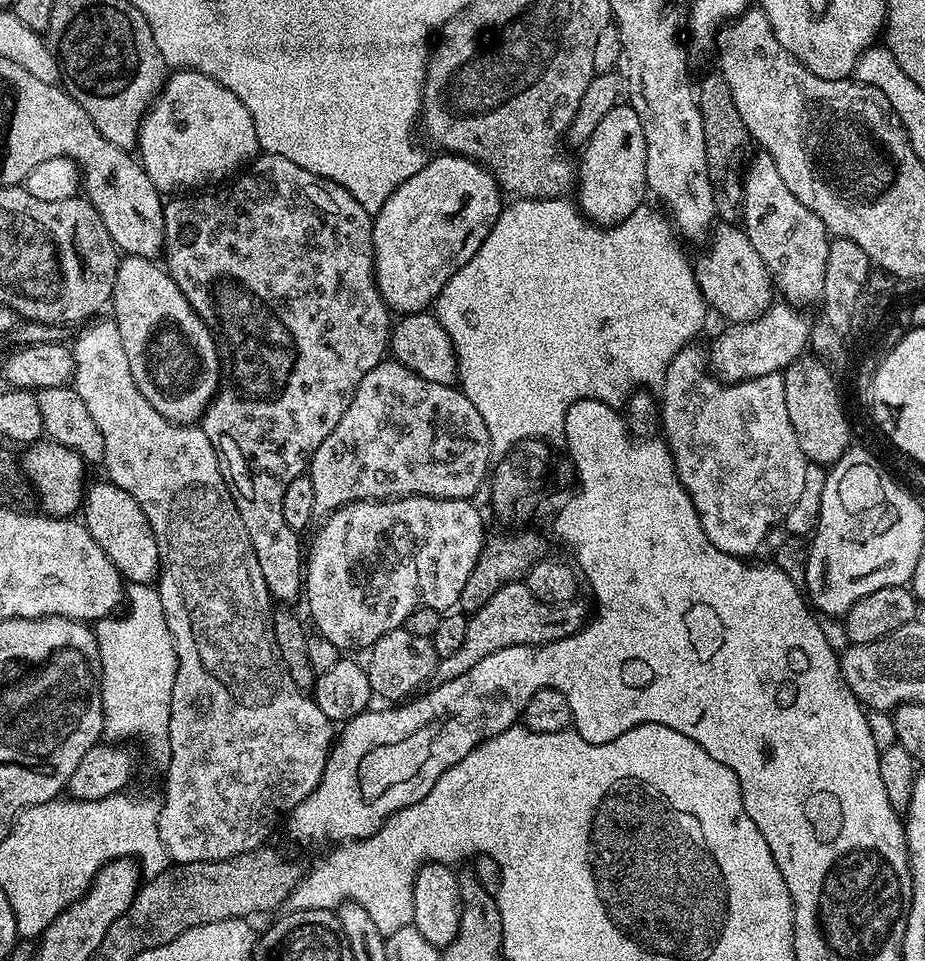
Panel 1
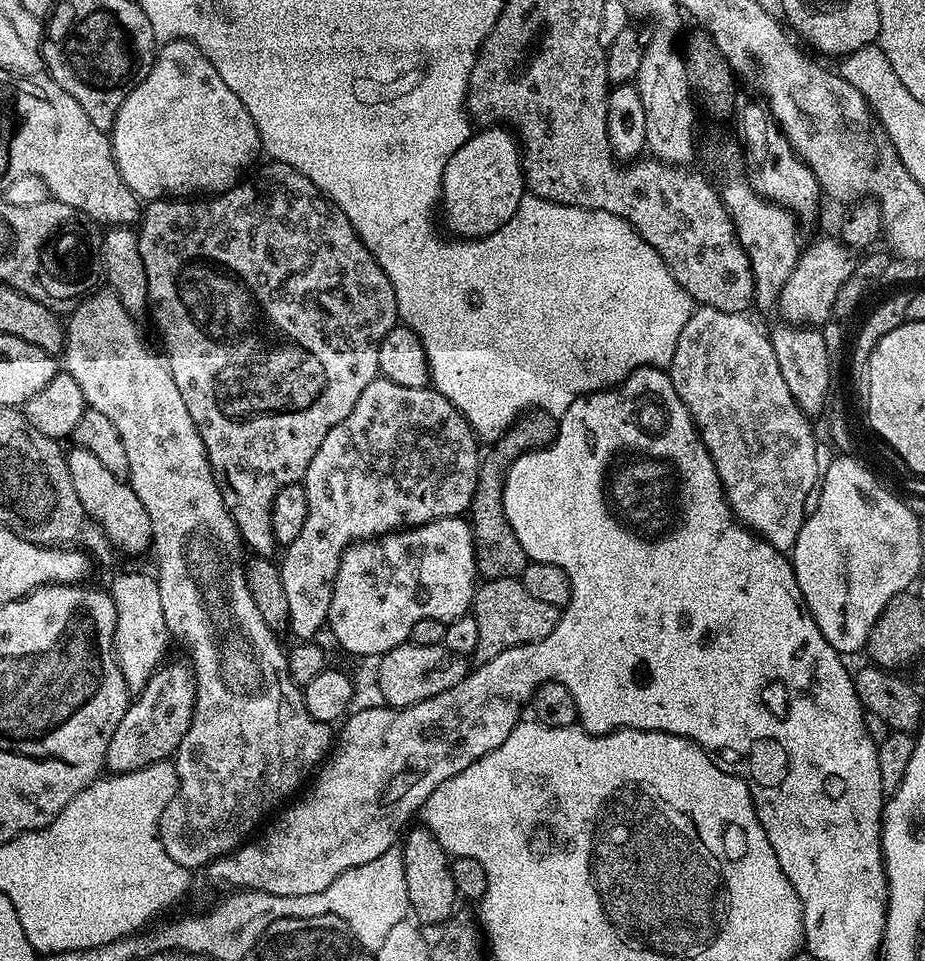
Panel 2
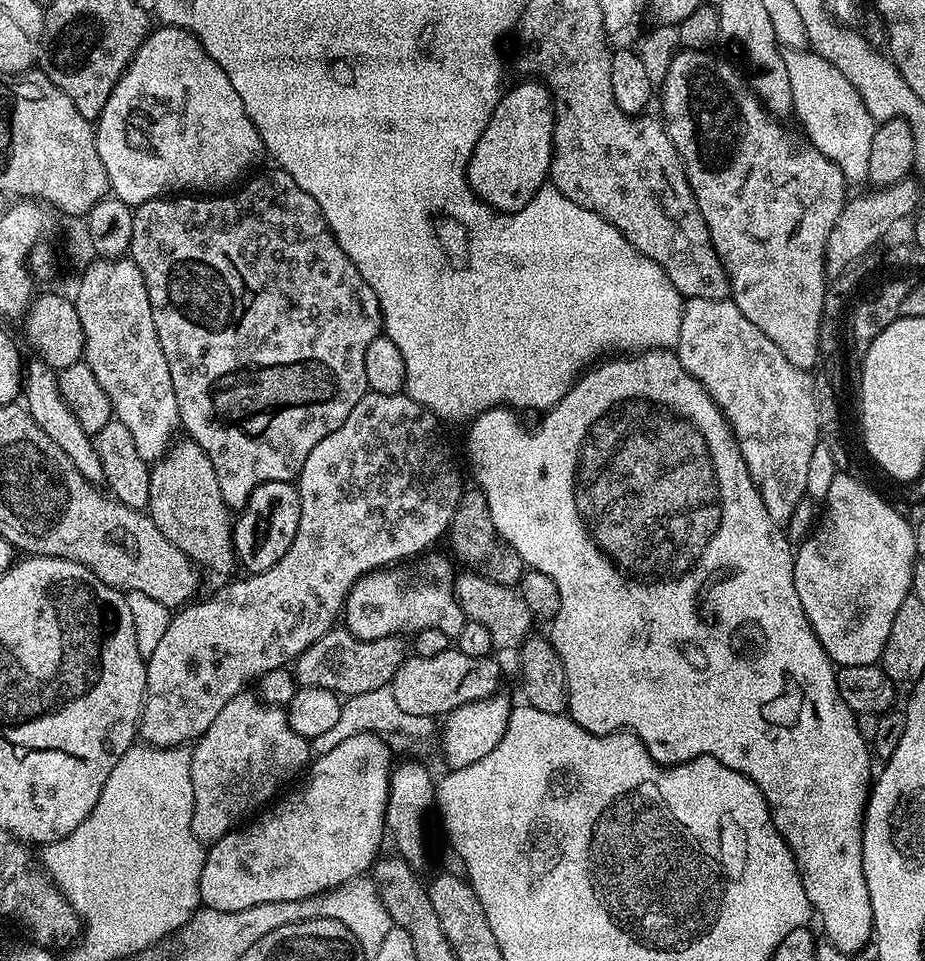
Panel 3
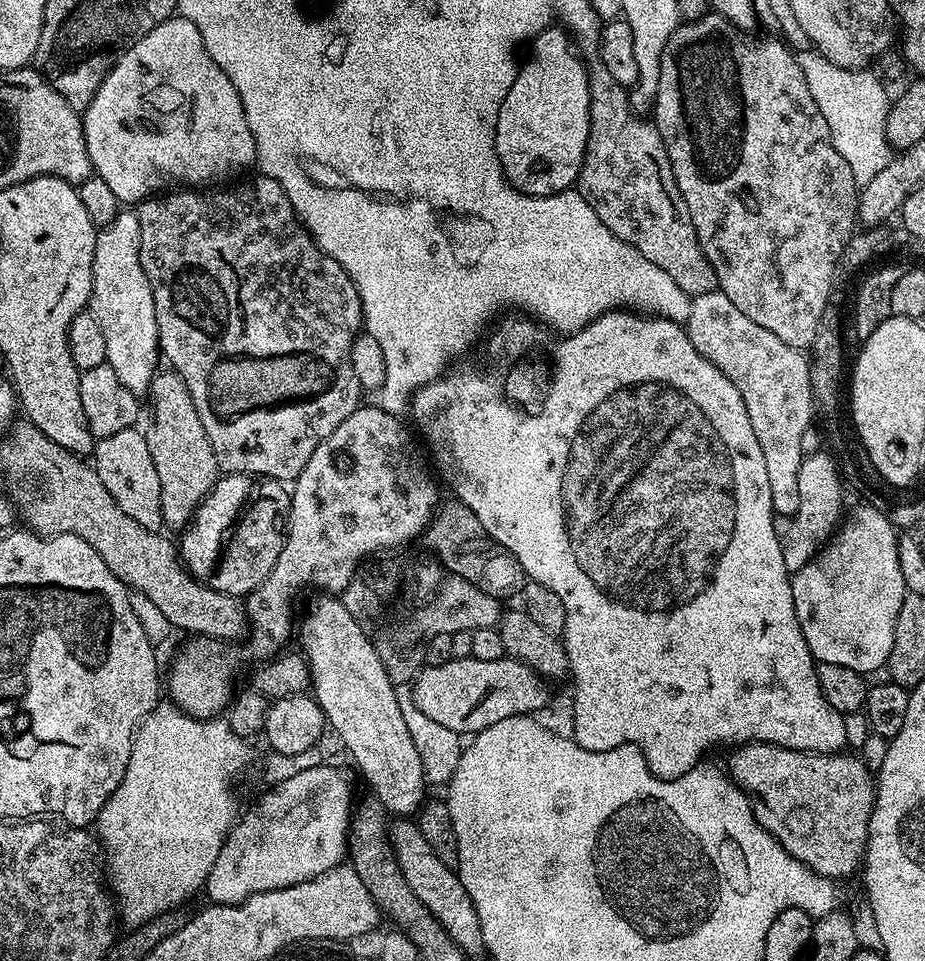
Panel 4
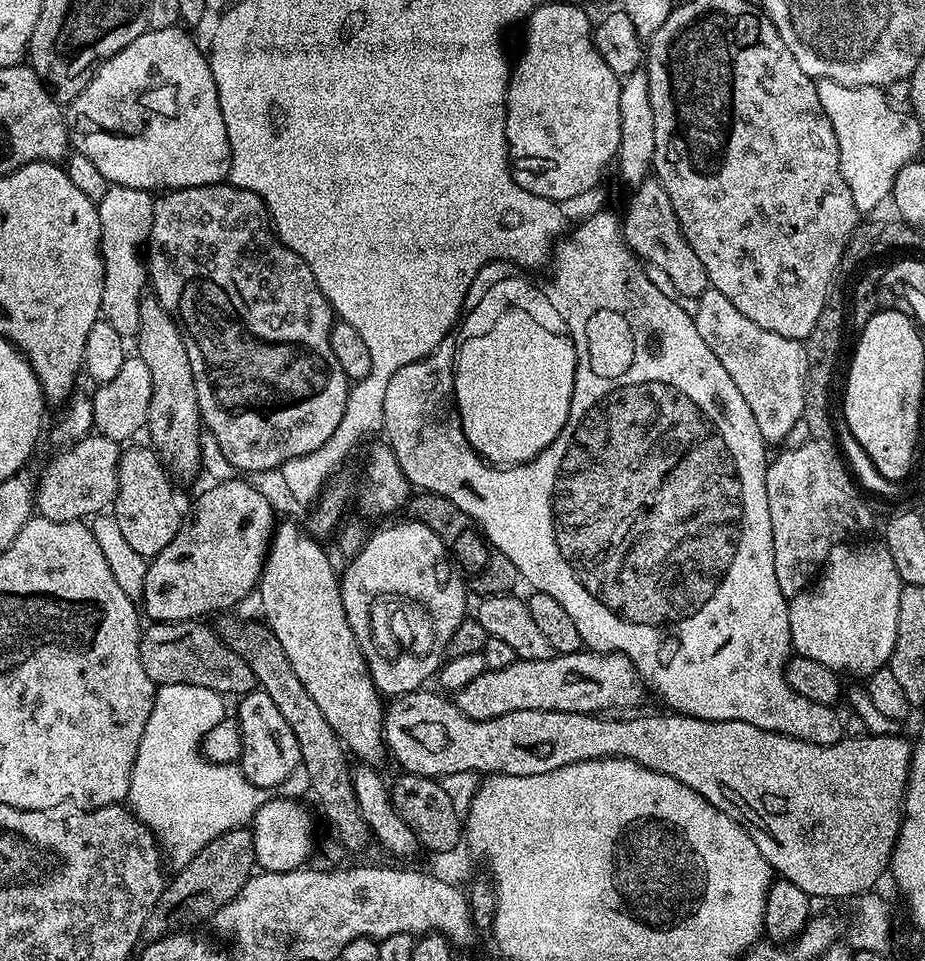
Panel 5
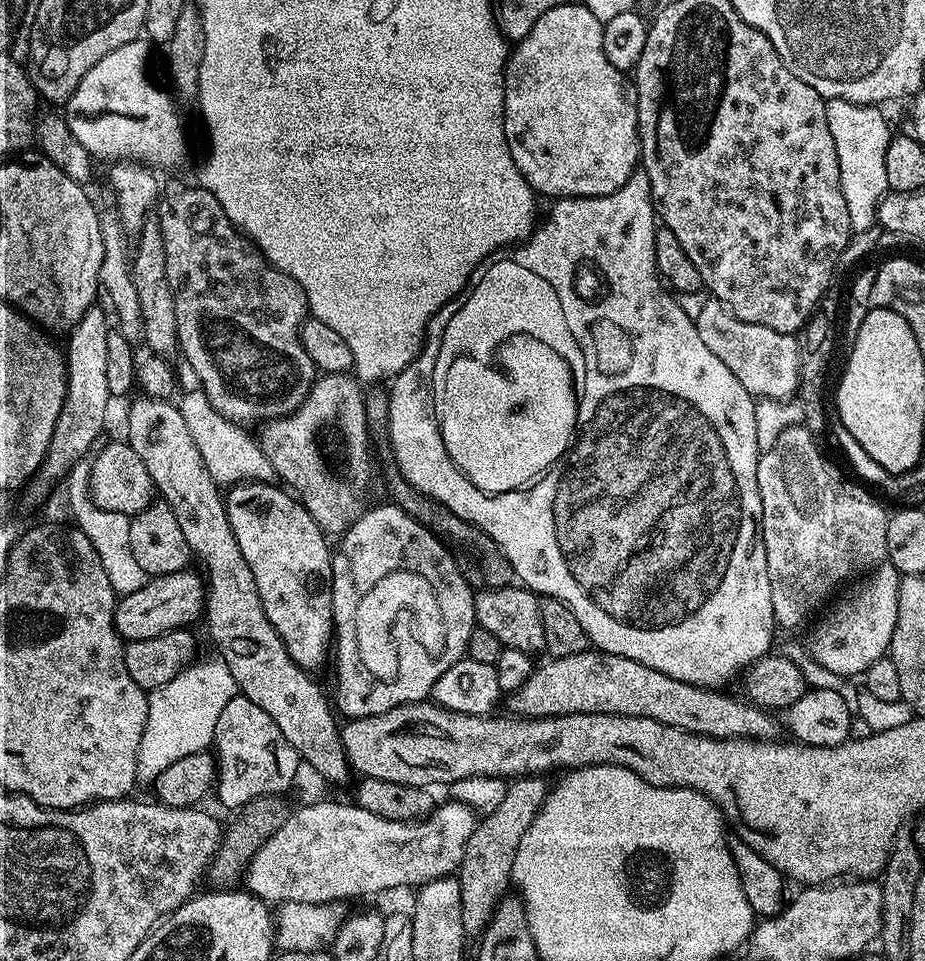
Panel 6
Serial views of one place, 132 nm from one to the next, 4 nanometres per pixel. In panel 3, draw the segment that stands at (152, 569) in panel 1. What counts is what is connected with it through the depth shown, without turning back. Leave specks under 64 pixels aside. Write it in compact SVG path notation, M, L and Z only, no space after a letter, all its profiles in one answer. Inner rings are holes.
M32 358L29 364L27 361L22 372L22 400L34 422L38 422L38 426L42 426L42 430L46 430L50 438L54 438L57 446L62 446L62 450L66 450L66 458L70 458L70 462L78 466L78 474L93 482L103 481L102 458L98 458L93 437L86 430L82 430L82 422L78 422L70 406L66 406L60 393L57 369L51 368L47 362L39 358Z

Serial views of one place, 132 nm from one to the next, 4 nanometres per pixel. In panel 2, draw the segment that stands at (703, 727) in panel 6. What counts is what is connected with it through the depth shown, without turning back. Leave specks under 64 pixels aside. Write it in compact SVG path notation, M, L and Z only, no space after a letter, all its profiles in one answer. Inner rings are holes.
M411 642L399 644L394 650L385 652L379 657L380 677L378 683L382 690L385 705L390 708L409 708L418 702L426 702L426 698L434 698L450 690L450 686L458 686L462 678L470 671L469 661L465 657L454 654L443 644L434 646L418 646Z

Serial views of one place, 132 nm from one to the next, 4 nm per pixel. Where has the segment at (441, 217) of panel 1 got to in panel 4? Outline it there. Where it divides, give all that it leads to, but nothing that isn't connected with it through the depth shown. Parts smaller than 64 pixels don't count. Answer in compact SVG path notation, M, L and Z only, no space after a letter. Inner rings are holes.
M549 26L543 28L537 36L531 41L532 53L528 56L528 61L519 65L516 77L514 78L514 86L510 86L510 94L506 94L506 98L502 102L502 106L498 110L498 126L496 127L496 153L500 159L500 165L504 171L504 176L512 183L512 187L523 192L526 196L552 196L555 192L567 192L580 179L580 171L582 170L582 162L586 154L586 142L589 134L589 112L590 112L590 88L588 86L589 69L584 68L585 61L577 54L572 47L571 37L560 26Z

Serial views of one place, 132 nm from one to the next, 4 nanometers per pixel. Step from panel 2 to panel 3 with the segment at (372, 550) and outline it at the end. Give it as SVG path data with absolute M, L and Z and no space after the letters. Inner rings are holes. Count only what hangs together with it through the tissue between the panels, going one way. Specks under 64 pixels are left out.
M432 550L421 555L415 564L416 569L409 580L404 566L389 566L357 580L344 599L343 627L360 640L414 634L423 628L438 629L450 640L462 634L467 616L456 598L453 563L443 560L436 550Z

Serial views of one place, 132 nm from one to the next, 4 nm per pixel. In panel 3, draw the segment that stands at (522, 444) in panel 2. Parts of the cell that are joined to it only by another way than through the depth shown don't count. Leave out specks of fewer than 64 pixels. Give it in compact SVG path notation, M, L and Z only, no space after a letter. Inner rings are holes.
M472 486L472 489L469 487L462 492L446 533L447 540L453 554L456 555L455 563L464 564L460 566L469 572L477 572L482 578L490 578L490 582L509 586L519 585L520 579L524 577L525 562L498 534L490 518L490 506L479 487Z

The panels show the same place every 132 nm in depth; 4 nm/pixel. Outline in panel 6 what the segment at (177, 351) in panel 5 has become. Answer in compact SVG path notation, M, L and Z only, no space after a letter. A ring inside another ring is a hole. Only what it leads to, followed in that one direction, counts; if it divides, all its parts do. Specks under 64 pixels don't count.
M159 219L145 220L135 237L132 277L134 290L138 290L138 306L142 306L143 343L148 343L152 347L149 349L157 356L171 357L171 352L175 353L178 348L176 338L178 322L174 314L174 294L170 286L170 278L166 278L166 246L162 246Z

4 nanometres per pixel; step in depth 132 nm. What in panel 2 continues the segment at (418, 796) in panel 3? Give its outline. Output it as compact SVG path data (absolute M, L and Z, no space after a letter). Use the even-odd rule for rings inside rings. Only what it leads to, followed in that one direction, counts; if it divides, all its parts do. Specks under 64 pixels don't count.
M423 826L411 828L407 829L402 840L406 904L411 915L421 925L436 924L435 926L440 926L451 920L458 908L456 905L458 893L452 877L450 853L440 845L438 838L434 838L434 834L429 828Z

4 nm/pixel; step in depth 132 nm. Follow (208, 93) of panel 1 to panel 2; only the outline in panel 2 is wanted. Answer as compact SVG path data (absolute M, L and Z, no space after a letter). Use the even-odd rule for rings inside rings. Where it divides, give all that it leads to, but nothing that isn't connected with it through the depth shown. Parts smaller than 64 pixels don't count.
M169 40L157 51L156 60L152 63L150 74L146 74L142 83L134 90L130 90L126 102L122 102L110 133L110 139L112 153L123 181L130 186L136 196L148 202L168 197L190 196L194 194L192 193L194 190L208 190L207 193L210 194L226 192L235 187L245 175L244 170L252 163L252 165L255 165L257 163L255 160L262 156L260 135L254 126L254 118L250 118L250 110L246 110L246 106L242 106L242 98L238 98L238 94L234 94L234 90L230 90L230 86L226 86L226 82L222 82L222 74L218 74L218 70L214 70L210 58L206 58L206 54L202 54L202 50L198 50L198 46L191 44L189 40Z

